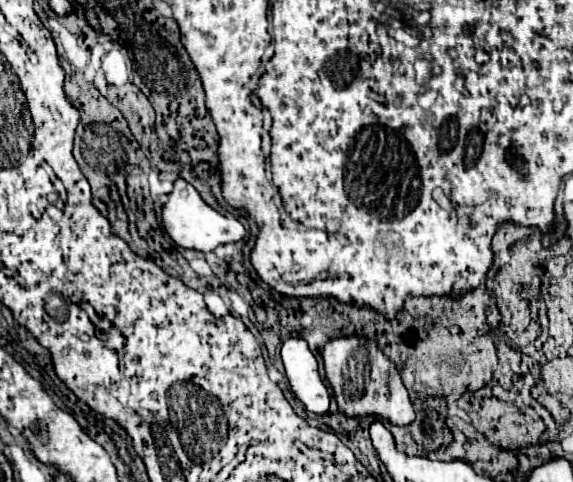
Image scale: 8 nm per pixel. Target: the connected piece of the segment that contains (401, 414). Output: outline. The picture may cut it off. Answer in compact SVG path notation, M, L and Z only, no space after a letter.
M362 335L334 337L326 343L322 359L326 377L342 413L354 417L380 415L394 425L408 425L414 421L414 407L402 383L400 371L390 357L384 357L384 351L376 345L376 341Z

